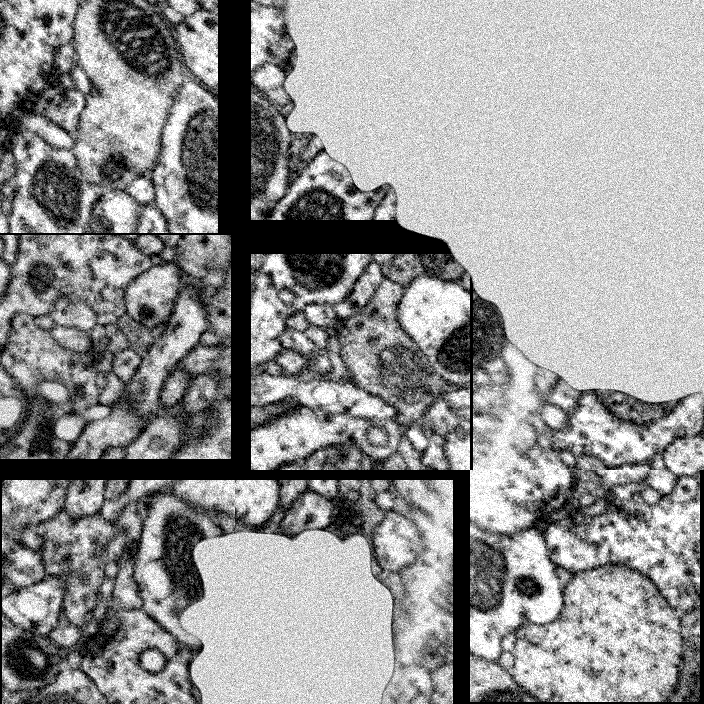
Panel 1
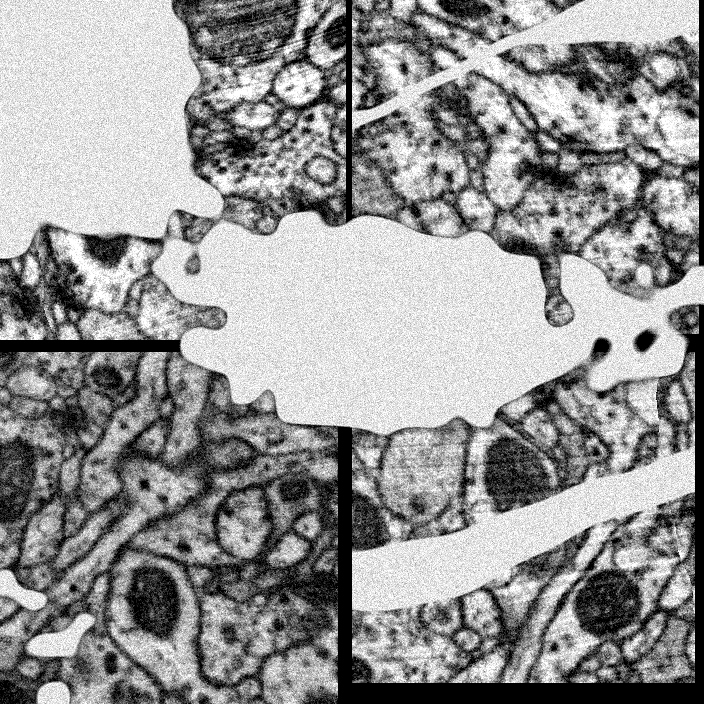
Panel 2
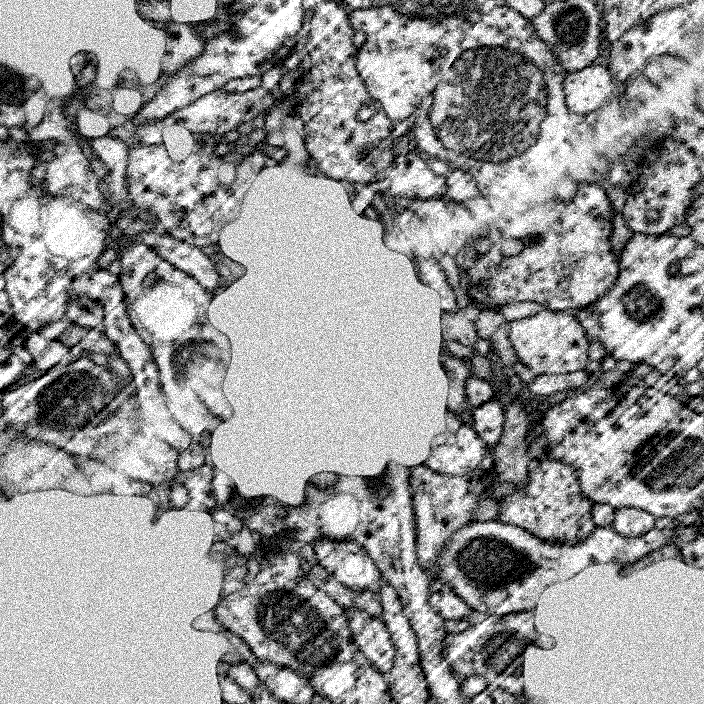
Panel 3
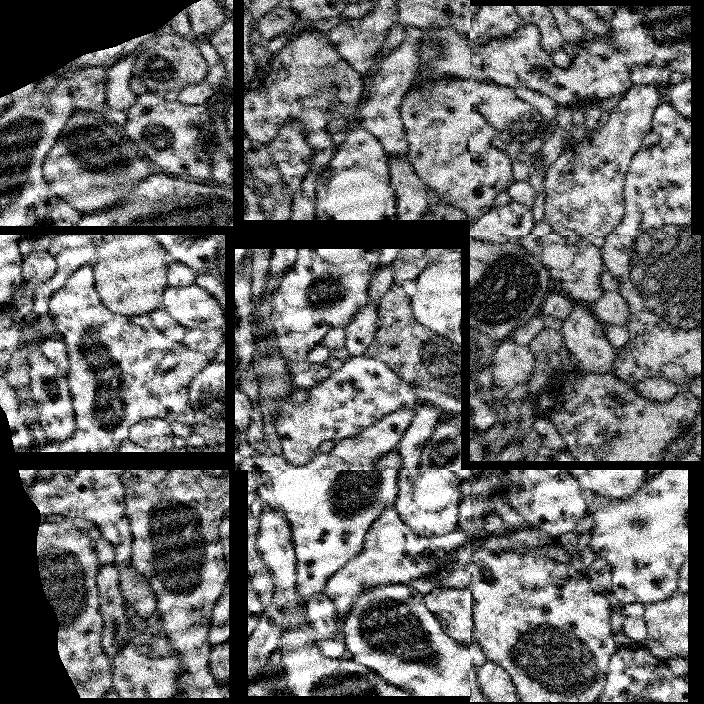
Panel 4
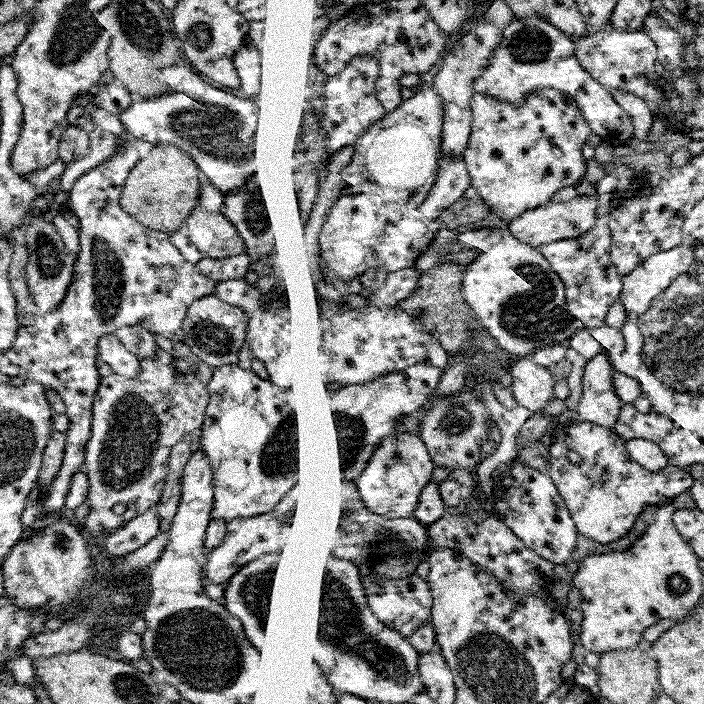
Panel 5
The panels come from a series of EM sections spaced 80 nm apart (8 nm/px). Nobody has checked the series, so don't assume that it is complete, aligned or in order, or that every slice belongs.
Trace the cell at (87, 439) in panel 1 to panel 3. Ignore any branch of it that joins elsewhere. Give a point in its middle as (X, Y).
(373, 635)

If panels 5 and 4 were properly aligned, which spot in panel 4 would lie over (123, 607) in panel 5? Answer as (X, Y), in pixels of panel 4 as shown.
(265, 690)

